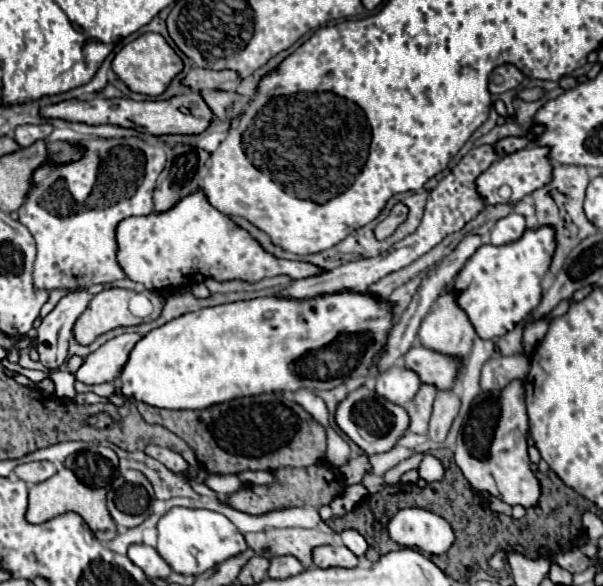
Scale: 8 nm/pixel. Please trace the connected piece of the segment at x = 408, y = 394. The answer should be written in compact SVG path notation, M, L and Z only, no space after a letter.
M395 365L395 367L389 367L387 371L379 373L375 391L381 393L381 397L385 397L397 405L405 405L407 401L411 401L415 397L419 387L421 387L421 379L415 371L411 371L403 365Z

